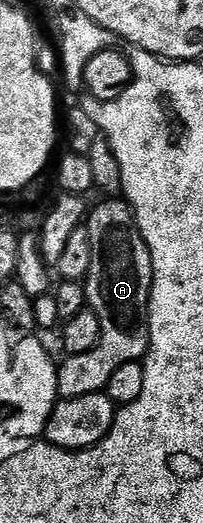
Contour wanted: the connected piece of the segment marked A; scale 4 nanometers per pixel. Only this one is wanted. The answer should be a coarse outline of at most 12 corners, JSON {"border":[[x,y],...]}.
{"border":[[129,203],[84,224],[96,349],[66,355],[63,399],[105,391],[150,350],[152,257]]}

